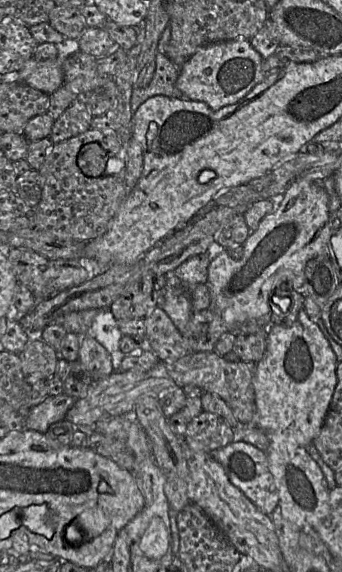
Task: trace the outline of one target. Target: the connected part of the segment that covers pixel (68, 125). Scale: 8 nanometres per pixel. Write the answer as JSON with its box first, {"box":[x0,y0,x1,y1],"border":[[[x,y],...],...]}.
{"box":[49,98,92,144],"border":[[[77,98],[55,120],[49,138],[56,144],[77,136],[91,128],[92,119],[85,102]]]}

